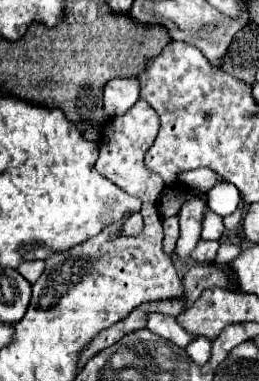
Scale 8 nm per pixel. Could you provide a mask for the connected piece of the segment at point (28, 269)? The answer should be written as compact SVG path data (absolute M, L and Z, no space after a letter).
M35 260L35 262L23 262L17 270L21 272L23 278L27 278L27 282L33 284L41 276L43 268L45 268L45 262L43 260Z

